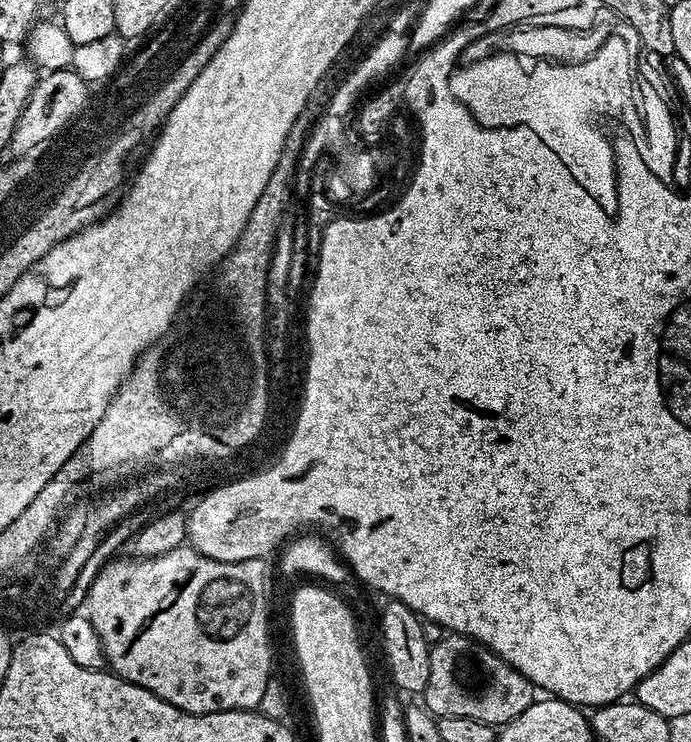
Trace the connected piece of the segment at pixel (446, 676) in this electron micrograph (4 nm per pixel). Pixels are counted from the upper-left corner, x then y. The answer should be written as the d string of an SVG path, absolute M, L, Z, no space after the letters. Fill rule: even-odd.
M448 632L430 648L428 657L430 678L422 693L422 704L437 718L474 718L482 726L503 726L532 705L532 683L517 668L507 664L497 652L492 652L486 645L468 636Z

